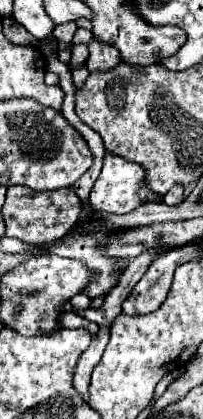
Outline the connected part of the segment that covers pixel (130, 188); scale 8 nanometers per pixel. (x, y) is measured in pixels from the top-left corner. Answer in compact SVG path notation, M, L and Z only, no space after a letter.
M113 154L105 156L103 170L89 194L91 206L112 214L127 214L139 202L161 200L145 186L145 170L141 166L121 160Z

